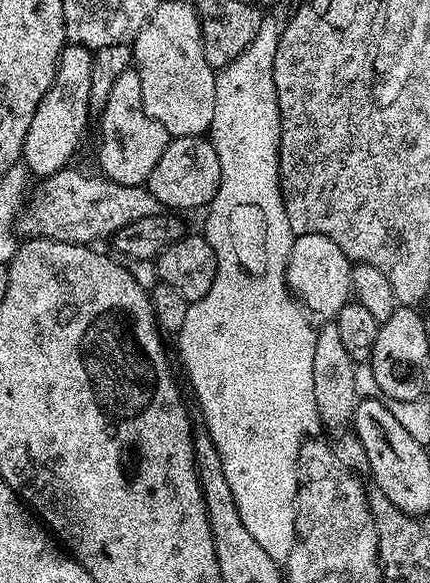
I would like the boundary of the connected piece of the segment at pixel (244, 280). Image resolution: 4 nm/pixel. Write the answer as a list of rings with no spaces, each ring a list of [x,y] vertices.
[[[265,19],[261,23],[258,34],[234,62],[219,69],[216,75],[216,89],[214,90],[214,118],[210,129],[210,139],[214,146],[214,154],[218,154],[220,167],[220,185],[214,194],[211,204],[207,205],[208,217],[204,220],[202,235],[210,242],[216,252],[216,277],[214,286],[210,286],[210,294],[201,300],[193,300],[186,310],[186,322],[182,322],[178,339],[180,339],[180,354],[188,366],[188,374],[194,384],[201,408],[204,410],[206,431],[214,442],[218,454],[222,457],[222,466],[226,474],[226,482],[230,482],[230,490],[234,490],[234,502],[242,514],[242,522],[246,522],[246,530],[254,534],[254,542],[270,554],[278,562],[287,561],[290,550],[296,541],[296,496],[300,491],[302,473],[300,470],[300,451],[304,441],[313,435],[317,427],[321,427],[320,414],[316,409],[314,398],[314,350],[317,329],[312,328],[313,321],[305,311],[299,300],[288,291],[286,282],[286,266],[292,249],[293,234],[290,218],[284,209],[284,195],[280,189],[280,104],[276,100],[274,86],[274,54],[278,50],[281,29],[276,28],[272,20]]]

